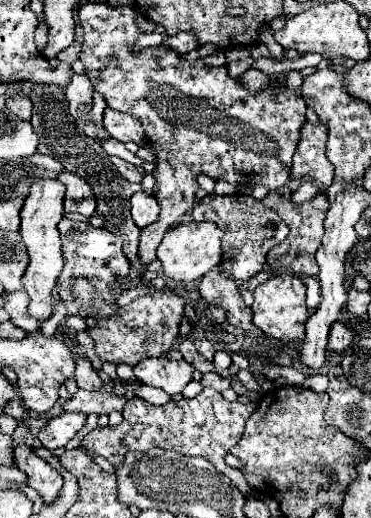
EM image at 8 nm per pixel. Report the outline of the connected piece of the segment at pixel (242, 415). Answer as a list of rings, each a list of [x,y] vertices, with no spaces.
[[[204,388],[196,398],[182,398],[178,402],[168,402],[164,406],[156,406],[156,404],[150,404],[140,398],[130,398],[122,410],[124,420],[118,426],[106,426],[106,428],[92,430],[82,440],[82,446],[88,452],[94,452],[94,454],[106,458],[112,466],[122,464],[124,456],[128,452],[134,452],[134,450],[146,452],[154,446],[164,448],[164,450],[174,450],[174,452],[180,452],[186,456],[202,456],[224,476],[232,478],[234,484],[238,486],[238,490],[246,498],[250,498],[254,494],[254,490],[250,488],[250,484],[244,480],[244,476],[240,472],[232,472],[226,466],[224,456],[230,452],[232,446],[236,446],[240,442],[240,436],[244,434],[246,420],[256,410],[256,404],[258,402],[250,402],[250,404],[228,402],[214,388]]]

